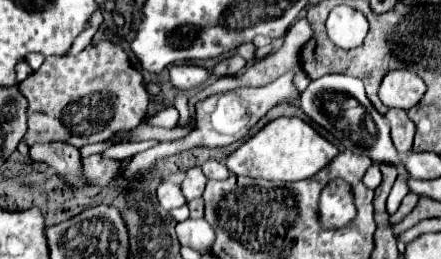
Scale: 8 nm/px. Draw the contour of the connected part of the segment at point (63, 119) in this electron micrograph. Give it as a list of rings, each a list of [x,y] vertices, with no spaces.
[[[101,40],[99,44],[89,44],[75,56],[73,54],[49,56],[37,72],[27,76],[19,84],[19,92],[29,102],[27,106],[29,130],[25,134],[25,142],[29,146],[37,142],[63,140],[67,144],[81,148],[85,144],[109,140],[109,136],[115,136],[117,132],[137,128],[143,116],[147,114],[147,104],[149,104],[149,92],[143,84],[141,72],[131,66],[125,50],[119,44],[113,44],[109,40]]]

